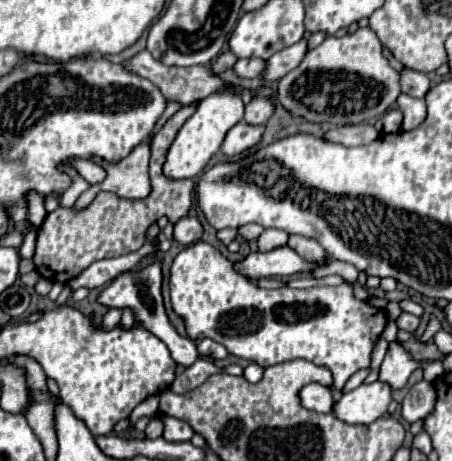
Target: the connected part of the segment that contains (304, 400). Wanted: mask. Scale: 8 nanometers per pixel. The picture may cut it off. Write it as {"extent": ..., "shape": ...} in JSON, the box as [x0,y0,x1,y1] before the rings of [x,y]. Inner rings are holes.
{"extent":[299,384,333,412],"shape":[[[305,384],[299,390],[299,398],[301,398],[301,406],[307,410],[315,410],[315,412],[331,412],[333,406],[333,396],[331,396],[331,388],[323,386],[323,384]]]}

